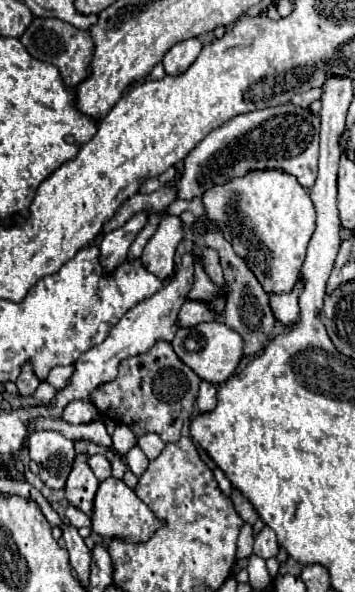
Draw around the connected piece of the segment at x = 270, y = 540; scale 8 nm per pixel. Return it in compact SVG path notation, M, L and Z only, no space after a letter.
M264 527L254 541L254 555L268 559L278 555L278 543L276 543L276 533L270 527Z

